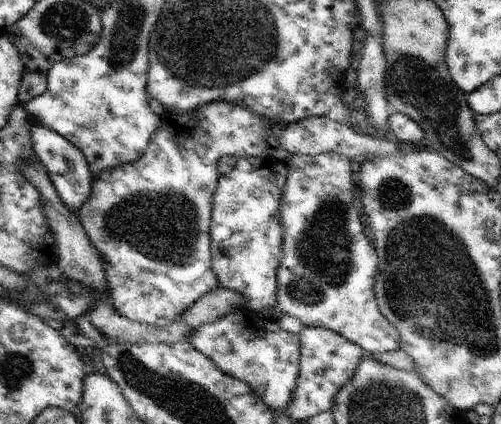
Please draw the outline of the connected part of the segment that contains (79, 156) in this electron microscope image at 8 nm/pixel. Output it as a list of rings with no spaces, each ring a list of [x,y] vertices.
[[[33,125],[30,130],[31,144],[34,154],[47,171],[57,196],[65,203],[65,206],[74,212],[91,196],[92,180],[94,174],[86,161],[85,155],[75,145],[72,145],[56,130],[43,125]]]

